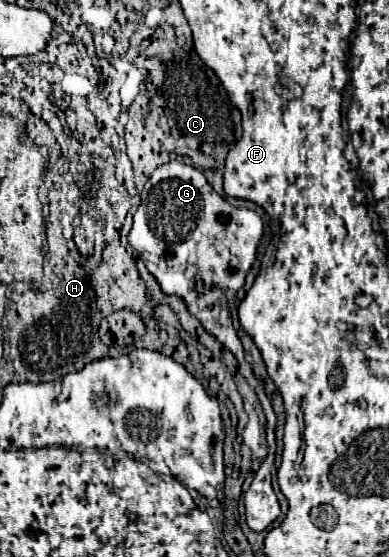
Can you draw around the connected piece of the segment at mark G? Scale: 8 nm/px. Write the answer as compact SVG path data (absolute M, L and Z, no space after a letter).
M167 162L153 170L141 192L141 204L133 216L133 226L127 236L129 244L137 250L145 268L155 276L165 294L179 296L189 312L201 320L205 330L213 334L227 350L231 350L239 362L239 372L255 390L265 418L267 418L267 442L269 454L261 464L251 488L245 494L247 526L255 532L265 530L279 514L279 502L271 486L271 470L275 464L275 412L261 382L253 376L251 366L245 360L245 350L229 318L229 304L235 300L237 290L245 284L245 276L255 262L257 246L263 236L263 220L257 212L247 208L235 208L221 198L201 170L183 162Z

